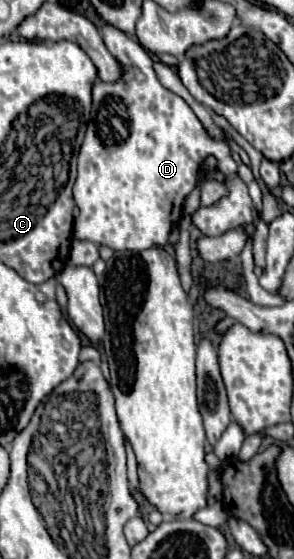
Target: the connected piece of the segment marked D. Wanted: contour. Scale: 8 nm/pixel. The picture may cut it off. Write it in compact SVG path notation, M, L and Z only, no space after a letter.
M109 24L103 26L103 40L107 50L119 62L123 74L115 82L97 80L93 84L93 108L87 122L87 134L79 150L77 180L73 186L73 200L79 208L79 216L73 222L73 240L89 240L117 252L143 252L147 248L167 244L169 232L181 220L183 200L195 188L197 170L207 156L217 158L218 168L225 176L237 173L238 165L231 156L228 143L209 138L191 106L159 82L153 58L137 40Z

